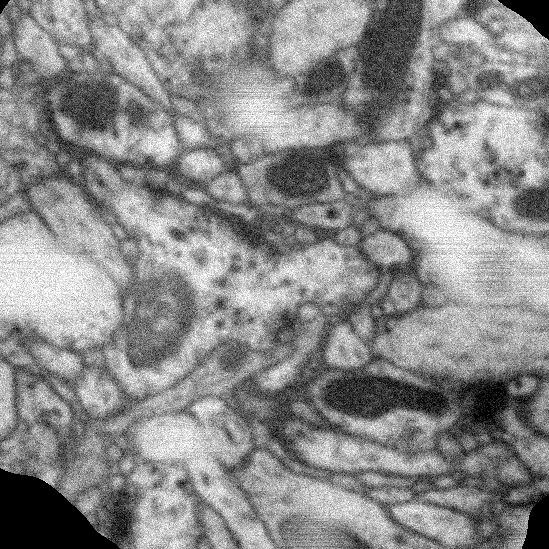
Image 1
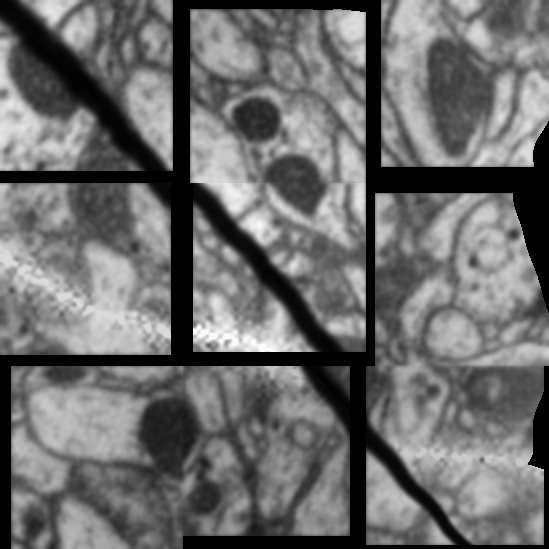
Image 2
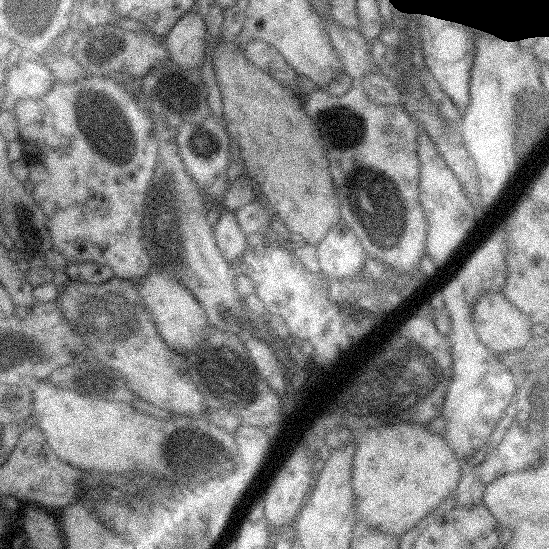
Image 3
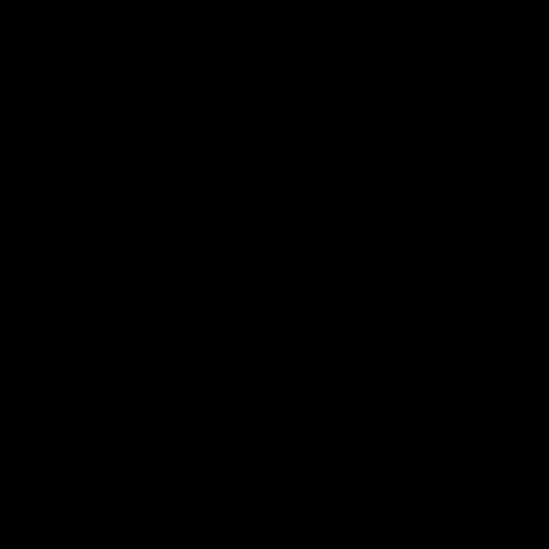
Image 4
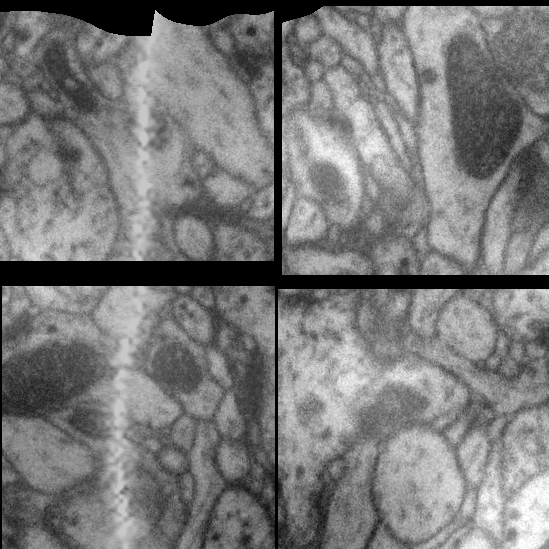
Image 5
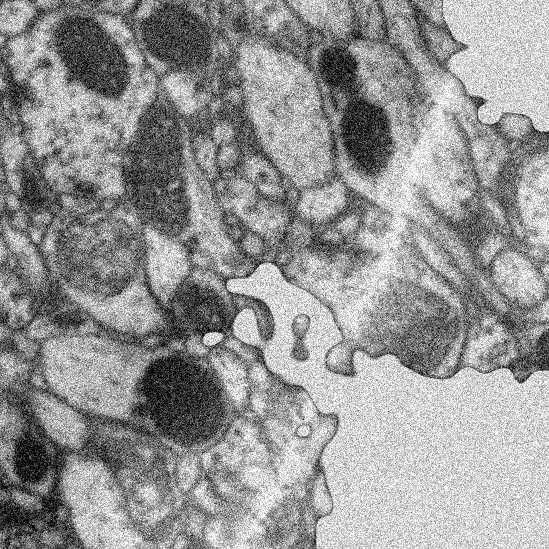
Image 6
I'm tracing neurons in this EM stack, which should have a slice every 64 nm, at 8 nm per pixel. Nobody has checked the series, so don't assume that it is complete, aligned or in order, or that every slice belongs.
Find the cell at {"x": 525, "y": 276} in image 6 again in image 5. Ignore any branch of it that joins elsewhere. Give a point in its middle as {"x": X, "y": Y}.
{"x": 469, "y": 328}

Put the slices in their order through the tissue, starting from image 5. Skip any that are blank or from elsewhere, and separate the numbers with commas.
5, 1, 3, 2, 6

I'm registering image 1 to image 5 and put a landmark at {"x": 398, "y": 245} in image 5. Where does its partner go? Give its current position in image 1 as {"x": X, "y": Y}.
{"x": 280, "y": 418}

